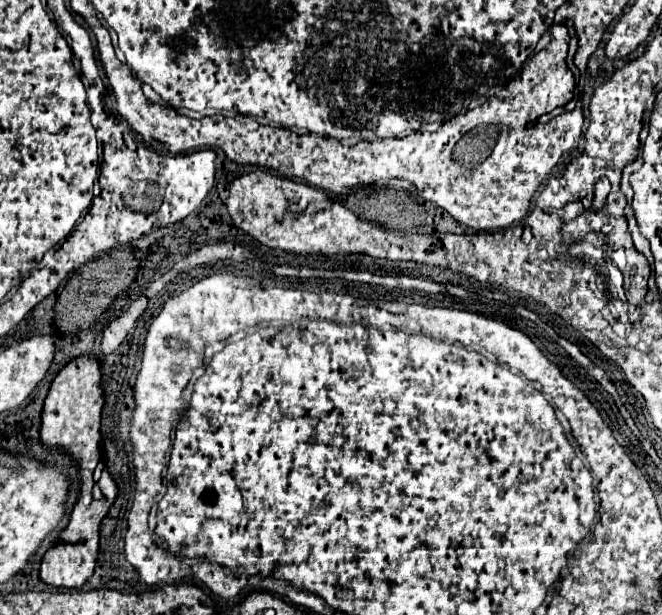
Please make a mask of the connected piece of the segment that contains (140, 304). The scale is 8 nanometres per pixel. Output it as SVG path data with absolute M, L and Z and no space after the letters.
M141 295L139 299L135 299L131 303L131 307L121 317L117 317L115 321L109 323L109 327L103 333L103 341L101 341L101 353L103 355L113 353L121 345L121 341L127 337L127 333L135 327L139 315L145 311L147 301L149 301L149 297L147 295Z

